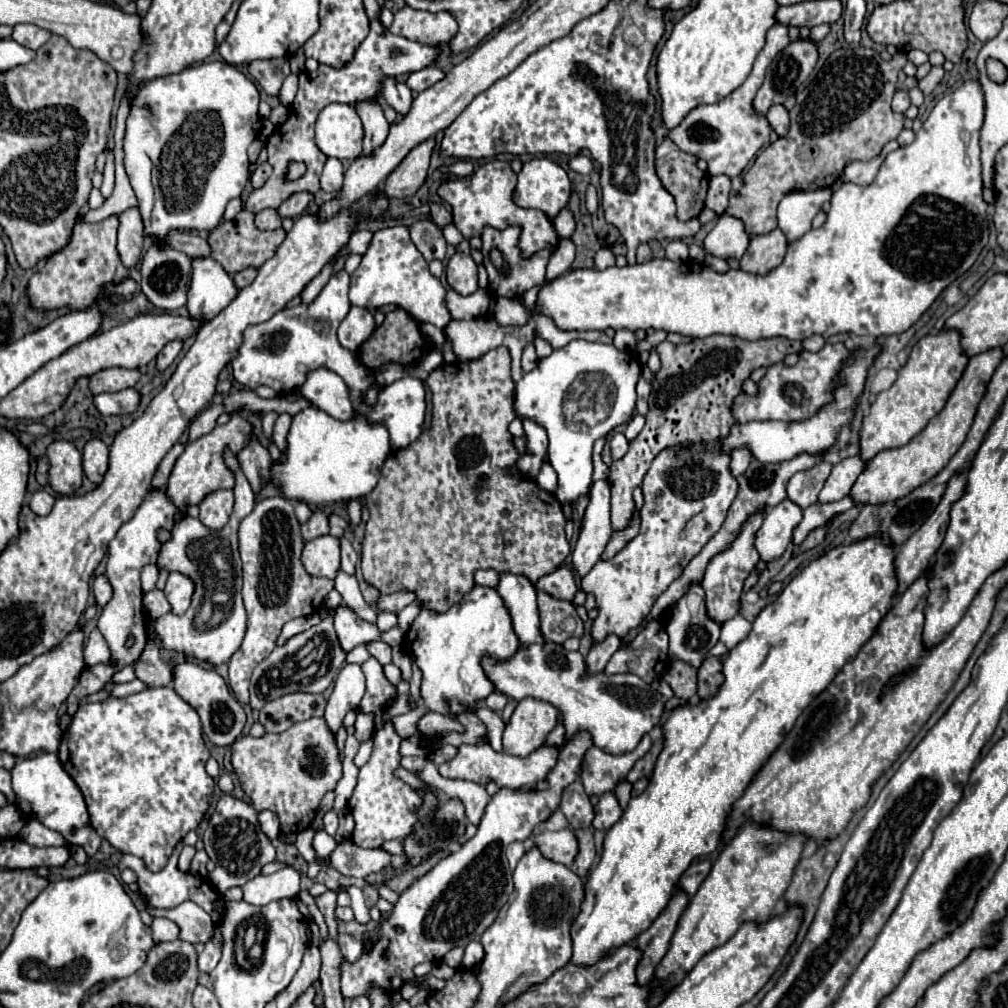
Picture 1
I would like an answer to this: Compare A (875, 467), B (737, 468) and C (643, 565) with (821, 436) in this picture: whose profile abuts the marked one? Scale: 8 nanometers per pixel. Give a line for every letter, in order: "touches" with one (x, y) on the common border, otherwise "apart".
A: apart
B: touches (743, 447)
C: touches (719, 452)

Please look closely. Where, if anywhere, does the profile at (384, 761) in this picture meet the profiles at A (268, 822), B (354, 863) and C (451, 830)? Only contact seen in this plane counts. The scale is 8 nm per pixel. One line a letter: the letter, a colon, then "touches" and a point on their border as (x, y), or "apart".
A: apart
B: touches (363, 847)
C: touches (414, 813)

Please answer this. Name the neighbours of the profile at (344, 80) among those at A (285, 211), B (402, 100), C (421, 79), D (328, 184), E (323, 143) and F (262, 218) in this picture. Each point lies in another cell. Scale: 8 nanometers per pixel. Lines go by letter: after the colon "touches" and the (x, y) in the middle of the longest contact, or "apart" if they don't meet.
A: touches (292, 195)
B: touches (385, 78)
C: touches (416, 70)
D: touches (320, 174)
E: touches (315, 122)
F: touches (264, 209)

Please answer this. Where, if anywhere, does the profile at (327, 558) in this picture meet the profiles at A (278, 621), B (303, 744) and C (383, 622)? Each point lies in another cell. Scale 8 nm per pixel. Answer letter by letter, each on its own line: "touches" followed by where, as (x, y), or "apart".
A: touches (307, 571)
B: apart
C: apart

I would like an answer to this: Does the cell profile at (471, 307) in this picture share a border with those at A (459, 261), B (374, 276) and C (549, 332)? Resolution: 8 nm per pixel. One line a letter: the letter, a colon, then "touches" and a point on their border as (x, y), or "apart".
A: touches (463, 295)
B: touches (445, 305)
C: touches (469, 319)

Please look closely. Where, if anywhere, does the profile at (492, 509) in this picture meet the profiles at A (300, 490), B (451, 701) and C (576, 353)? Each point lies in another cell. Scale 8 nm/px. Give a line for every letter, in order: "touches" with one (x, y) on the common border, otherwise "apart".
A: touches (379, 475)
B: touches (451, 606)
C: touches (513, 401)

